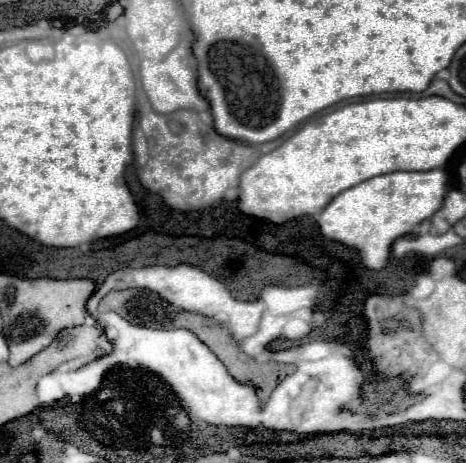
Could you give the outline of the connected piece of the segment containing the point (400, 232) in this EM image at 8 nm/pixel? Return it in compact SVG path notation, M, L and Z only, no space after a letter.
M445 169L431 171L395 171L367 179L339 193L319 215L317 223L327 239L341 241L357 249L367 269L383 269L389 259L391 243L409 235L421 221L441 209L449 189L449 173Z

